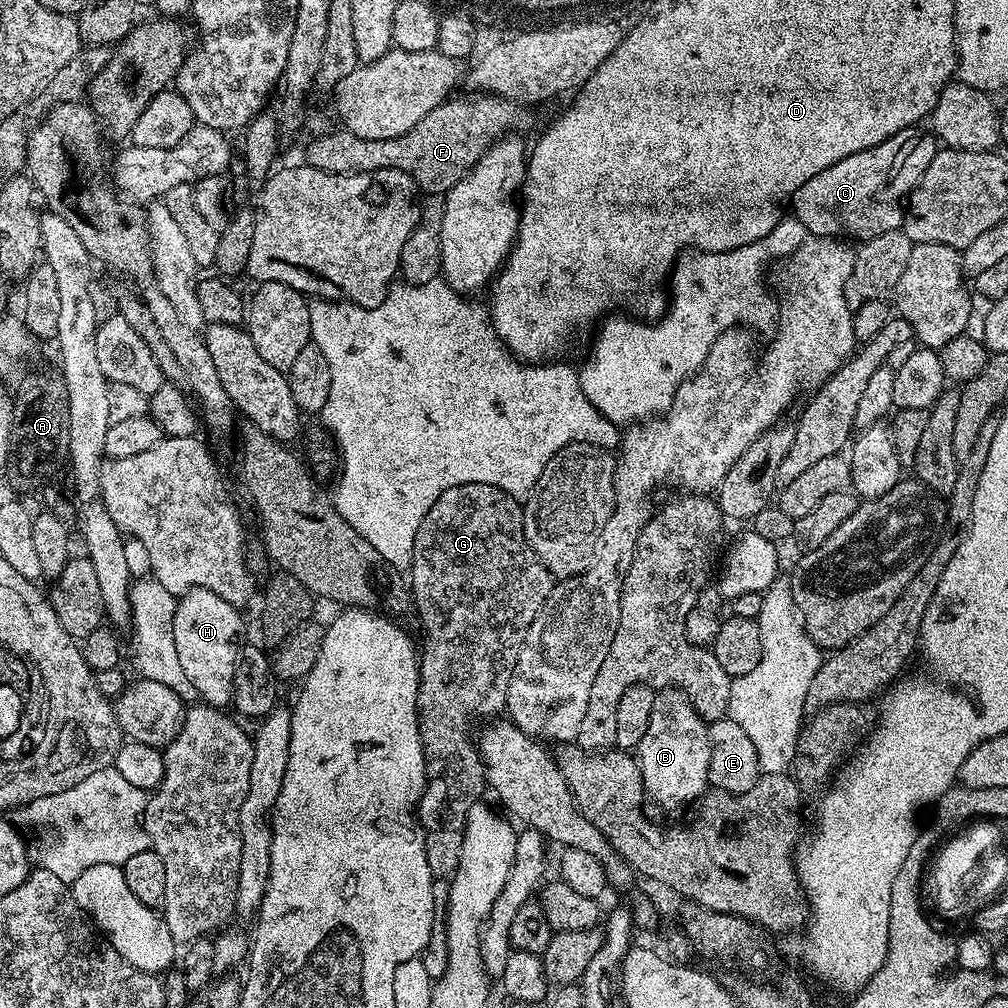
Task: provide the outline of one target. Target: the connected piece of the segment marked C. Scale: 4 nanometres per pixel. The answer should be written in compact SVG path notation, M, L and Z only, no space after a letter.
M920 126L907 128L886 138L886 142L878 142L878 146L850 154L803 184L792 195L790 208L796 211L794 218L802 222L809 237L851 238L863 242L900 228L908 196L916 189L916 183L938 150L935 135L922 129Z

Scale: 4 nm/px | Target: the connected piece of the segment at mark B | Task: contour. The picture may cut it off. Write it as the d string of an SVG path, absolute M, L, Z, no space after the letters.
M660 690L656 692L650 726L638 749L640 773L644 779L647 799L660 808L680 808L699 801L709 787L710 738L708 724L697 714L692 701L683 692Z

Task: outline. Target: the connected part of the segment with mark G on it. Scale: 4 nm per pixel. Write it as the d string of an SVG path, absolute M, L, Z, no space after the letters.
M467 484L466 486L454 486L450 490L446 490L438 498L438 502L434 502L434 506L430 506L430 510L426 510L426 518L422 518L422 526L418 526L418 534L414 534L414 554L412 555L412 566L410 569L410 577L412 576L412 592L410 588L410 596L416 599L416 608L420 611L420 624L424 627L424 644L425 648L418 656L418 667L420 669L420 693L418 694L418 702L416 703L416 710L420 714L420 741L424 747L424 774L427 777L424 794L420 797L420 803L418 805L418 824L422 829L424 834L424 845L426 846L426 862L430 866L433 877L437 881L444 880L443 882L451 881L452 875L458 870L460 865L460 859L462 858L462 842L464 841L464 827L468 821L468 815L470 810L475 806L475 804L481 803L482 797L480 796L483 792L486 792L486 777L484 775L484 762L480 759L480 749L478 747L477 741L474 739L472 728L468 725L468 716L492 716L495 717L497 714L503 713L505 711L506 705L508 703L508 684L512 680L512 671L515 670L516 665L520 659L520 648L524 644L524 636L528 633L529 626L535 622L537 616L540 615L540 611L544 609L544 603L548 601L548 596L552 593L554 587L554 577L551 572L548 571L542 561L534 554L534 550L529 546L528 539L524 533L524 509L522 507L521 501L515 500L510 494L506 494L500 488L495 488L489 484Z

